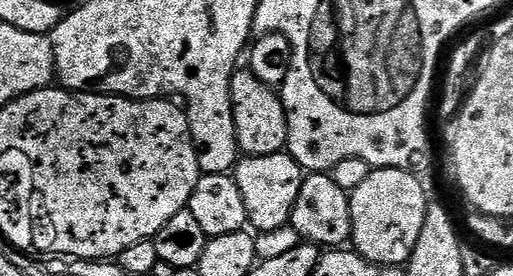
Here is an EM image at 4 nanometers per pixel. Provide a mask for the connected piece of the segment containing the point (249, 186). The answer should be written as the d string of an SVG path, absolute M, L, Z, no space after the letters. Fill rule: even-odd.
M287 153L241 158L234 168L234 178L242 193L242 201L246 201L248 222L260 231L276 231L279 227L289 226L294 201L298 201L298 189L302 185L305 172L299 163Z

